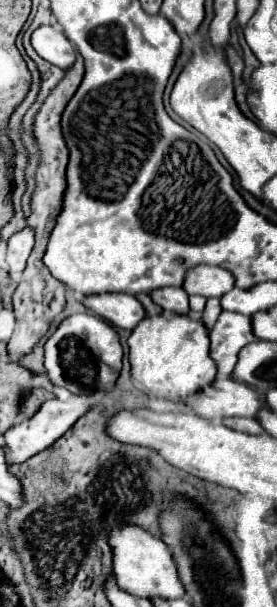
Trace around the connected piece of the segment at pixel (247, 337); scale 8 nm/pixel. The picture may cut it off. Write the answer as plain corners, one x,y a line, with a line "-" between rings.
221,312
211,330
211,358
217,364
217,376
231,376
239,350
257,340
251,332
251,318
235,312

